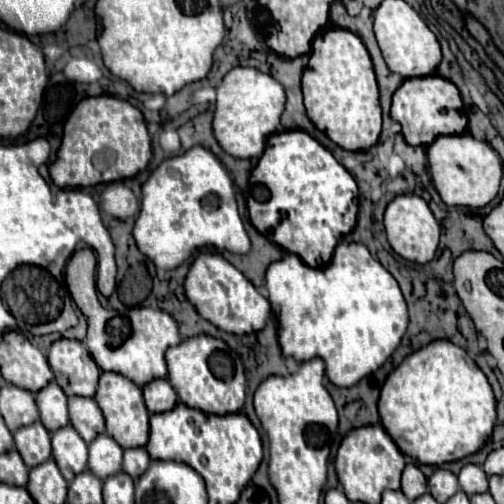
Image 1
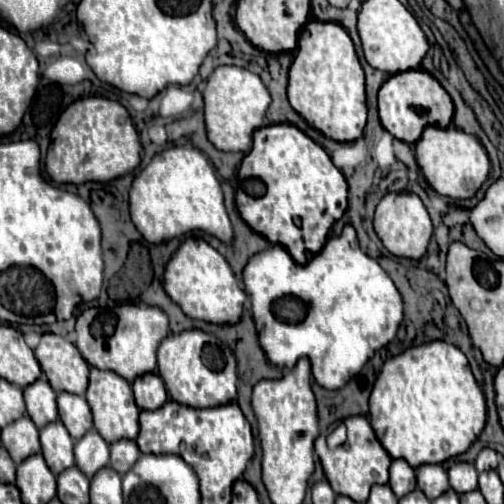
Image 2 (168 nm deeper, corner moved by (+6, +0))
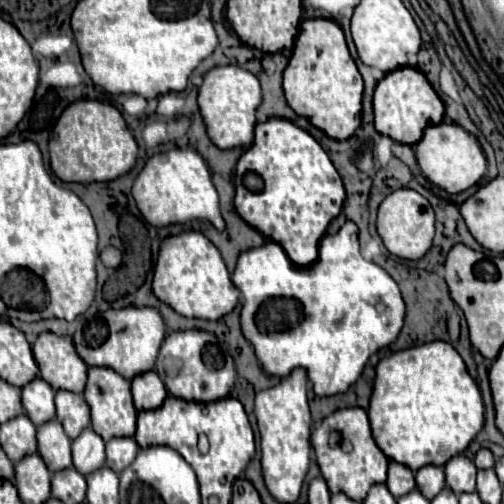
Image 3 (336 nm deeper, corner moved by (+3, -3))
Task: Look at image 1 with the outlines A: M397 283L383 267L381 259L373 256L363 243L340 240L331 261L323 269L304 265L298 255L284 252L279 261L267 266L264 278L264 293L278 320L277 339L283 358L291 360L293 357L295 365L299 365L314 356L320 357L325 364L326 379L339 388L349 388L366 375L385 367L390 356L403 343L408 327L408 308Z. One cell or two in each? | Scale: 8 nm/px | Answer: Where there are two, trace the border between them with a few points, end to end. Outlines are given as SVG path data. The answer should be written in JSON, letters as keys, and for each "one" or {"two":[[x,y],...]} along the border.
{"A":"one"}

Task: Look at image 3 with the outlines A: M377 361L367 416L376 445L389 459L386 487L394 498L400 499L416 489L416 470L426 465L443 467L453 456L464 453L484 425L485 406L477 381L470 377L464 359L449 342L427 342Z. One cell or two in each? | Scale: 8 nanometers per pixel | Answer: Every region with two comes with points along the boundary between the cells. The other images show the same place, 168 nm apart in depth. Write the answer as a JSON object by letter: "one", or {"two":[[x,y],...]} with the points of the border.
{"A":{"two":[[389,461],[393,459],[414,471]]}}

